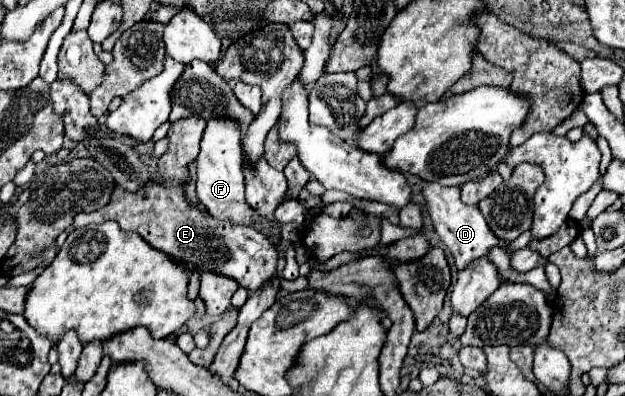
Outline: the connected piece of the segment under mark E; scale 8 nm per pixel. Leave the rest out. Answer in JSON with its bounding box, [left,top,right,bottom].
[74,117,278,291]

